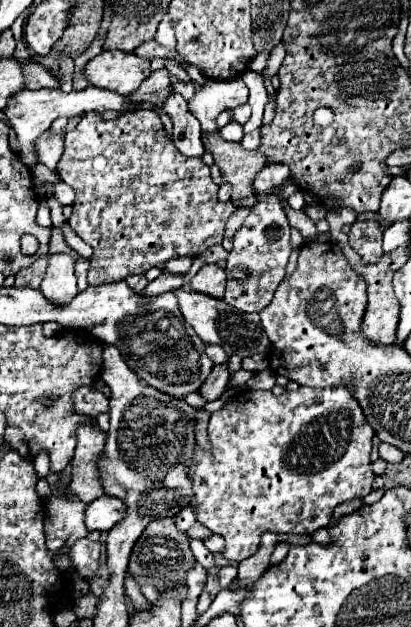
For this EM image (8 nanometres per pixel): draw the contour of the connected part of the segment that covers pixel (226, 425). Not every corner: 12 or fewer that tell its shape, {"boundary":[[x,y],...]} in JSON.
{"boundary":[[345,385],[239,391],[195,449],[197,521],[243,561],[373,487]]}

